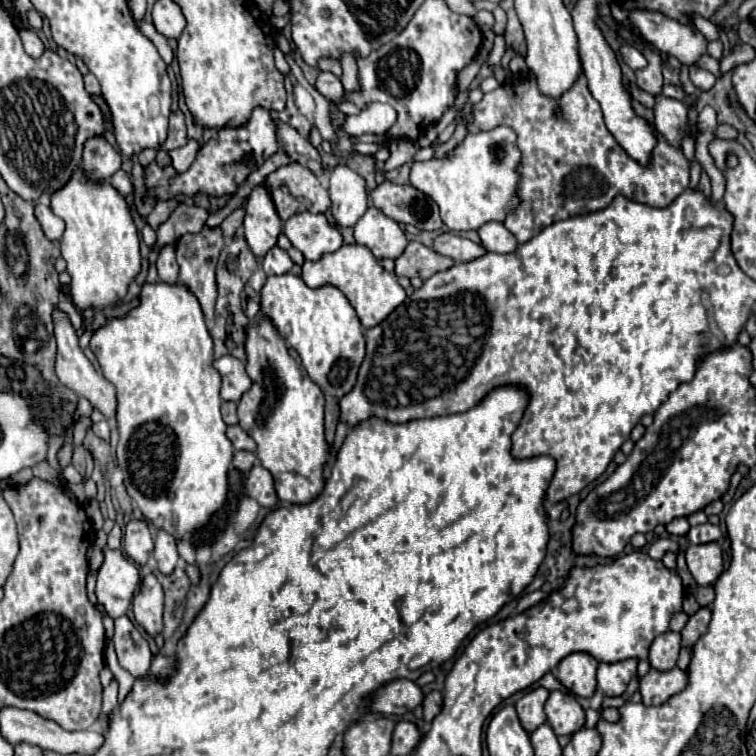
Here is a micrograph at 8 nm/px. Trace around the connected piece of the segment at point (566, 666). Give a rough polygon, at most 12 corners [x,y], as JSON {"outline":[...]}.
{"outline":[[574,652],[558,664],[558,680],[576,696],[596,692],[598,660]]}

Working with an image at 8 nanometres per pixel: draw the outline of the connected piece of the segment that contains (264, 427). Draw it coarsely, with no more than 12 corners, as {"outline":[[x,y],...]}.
{"outline":[[270,318],[246,326],[240,426],[278,498],[308,504],[328,460],[324,394]]}

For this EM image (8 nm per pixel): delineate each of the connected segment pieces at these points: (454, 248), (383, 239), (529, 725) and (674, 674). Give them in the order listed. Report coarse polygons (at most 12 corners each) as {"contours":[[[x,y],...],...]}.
{"contours":[[[458,234],[434,238],[434,250],[454,262],[470,262],[486,254]],[[376,206],[354,226],[356,244],[396,260],[406,232]],[[536,688],[516,702],[522,728],[530,734],[546,722],[550,692]],[[650,670],[642,704],[660,706],[686,688],[686,672]]]}

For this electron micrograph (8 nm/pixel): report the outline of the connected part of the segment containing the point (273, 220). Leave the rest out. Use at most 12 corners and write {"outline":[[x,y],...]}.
{"outline":[[254,188],[246,204],[244,238],[258,262],[276,244],[282,222]]}

